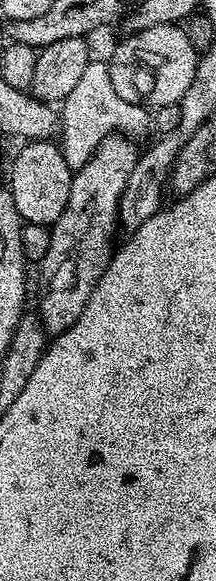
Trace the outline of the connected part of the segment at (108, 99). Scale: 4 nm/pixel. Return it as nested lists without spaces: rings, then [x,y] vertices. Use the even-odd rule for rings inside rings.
[[[96,59],[89,60],[81,78],[78,79],[77,86],[70,91],[70,95],[63,98],[60,114],[58,143],[67,165],[73,171],[80,169],[89,161],[96,153],[97,147],[101,145],[102,139],[115,134],[118,130],[125,136],[139,137],[138,135],[142,134],[152,123],[145,106],[130,103],[114,90],[107,62],[96,61]]]

